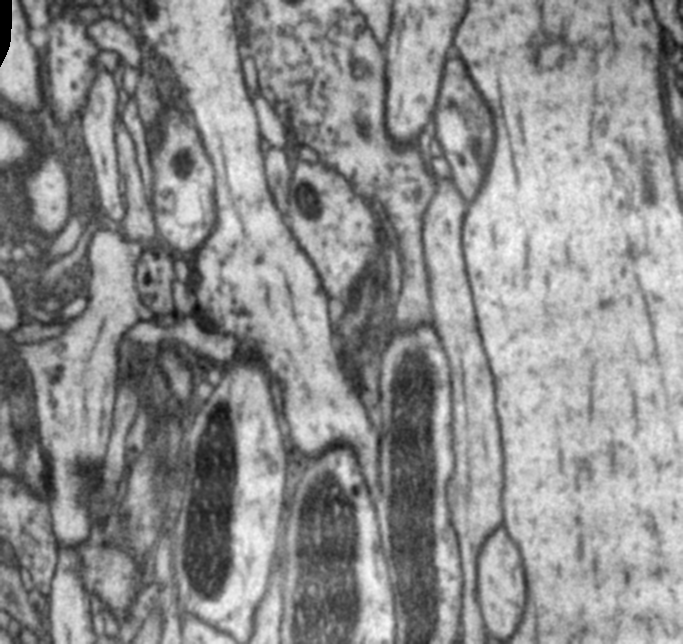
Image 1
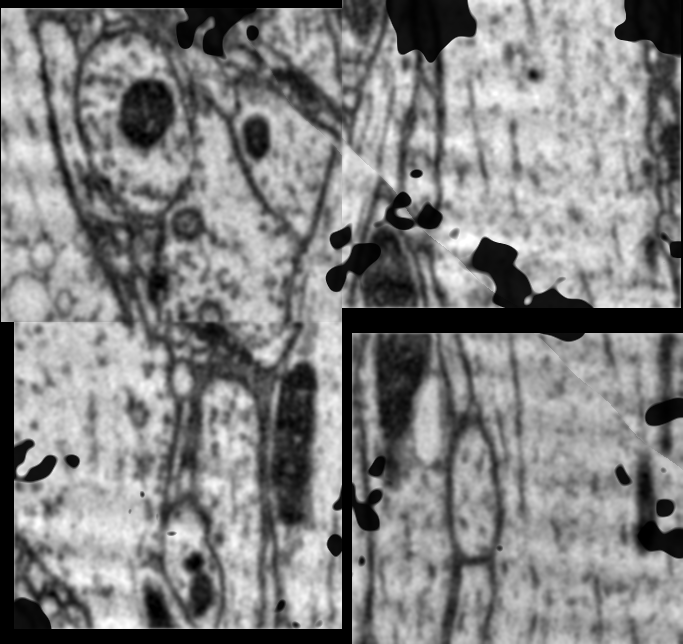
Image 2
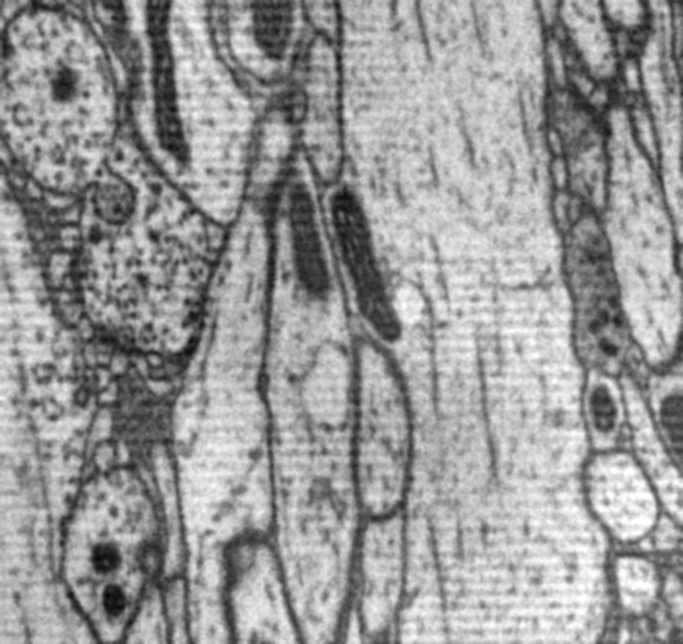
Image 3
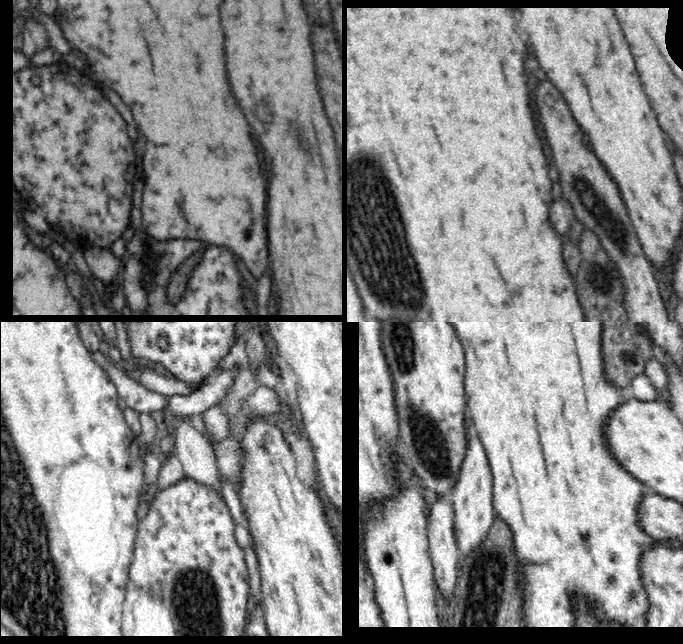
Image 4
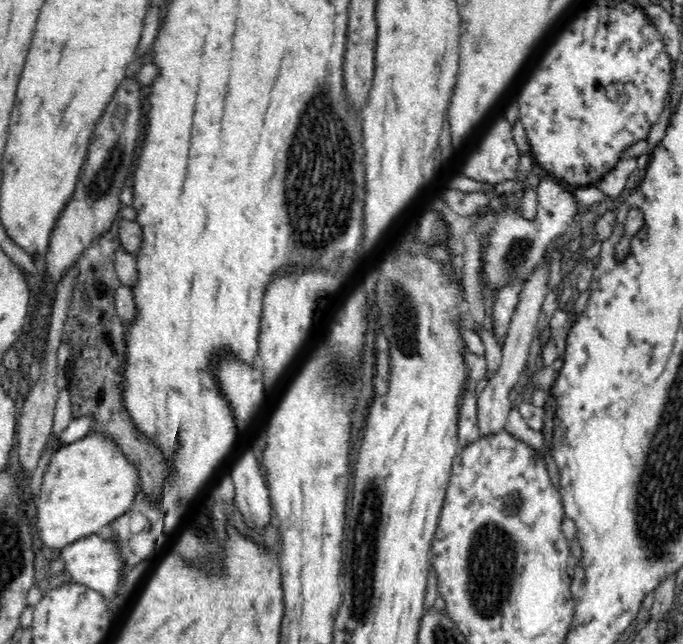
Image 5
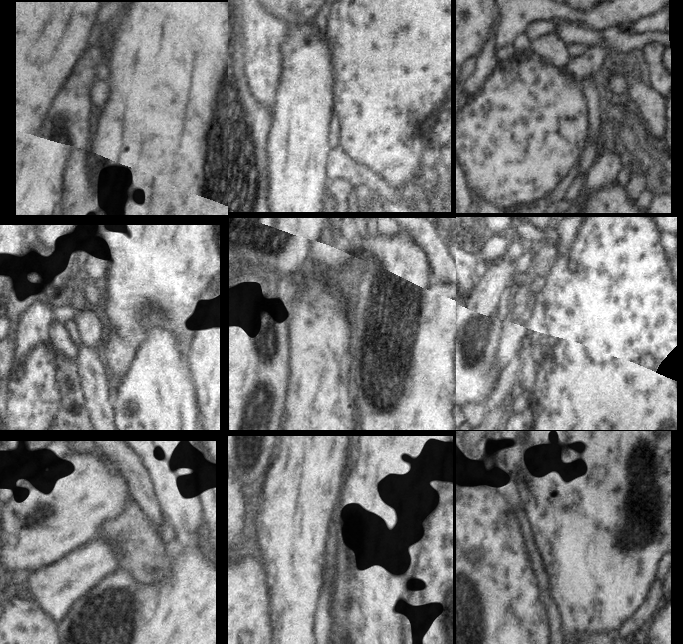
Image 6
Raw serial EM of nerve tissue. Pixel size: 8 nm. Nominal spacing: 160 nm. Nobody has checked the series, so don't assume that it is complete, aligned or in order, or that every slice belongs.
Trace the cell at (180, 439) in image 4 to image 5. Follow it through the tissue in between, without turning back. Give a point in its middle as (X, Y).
(494, 406)

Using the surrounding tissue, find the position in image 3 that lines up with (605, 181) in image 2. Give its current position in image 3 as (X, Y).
(512, 166)

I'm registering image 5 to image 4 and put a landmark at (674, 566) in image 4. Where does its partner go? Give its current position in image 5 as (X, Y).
(56, 622)

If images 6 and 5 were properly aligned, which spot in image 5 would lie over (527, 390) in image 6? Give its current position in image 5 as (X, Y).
(563, 339)

